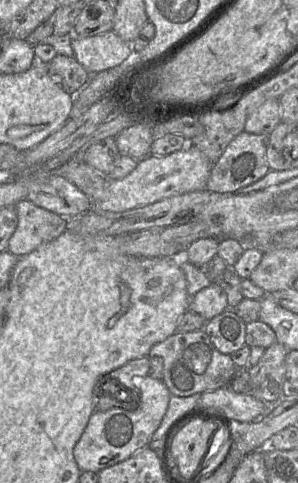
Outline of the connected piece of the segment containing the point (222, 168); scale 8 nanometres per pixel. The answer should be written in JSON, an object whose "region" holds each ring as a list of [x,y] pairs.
{"region":[[[245,131],[238,134],[226,147],[220,158],[213,164],[206,189],[215,193],[235,193],[263,178],[268,171],[266,151],[269,135],[251,134]]]}

